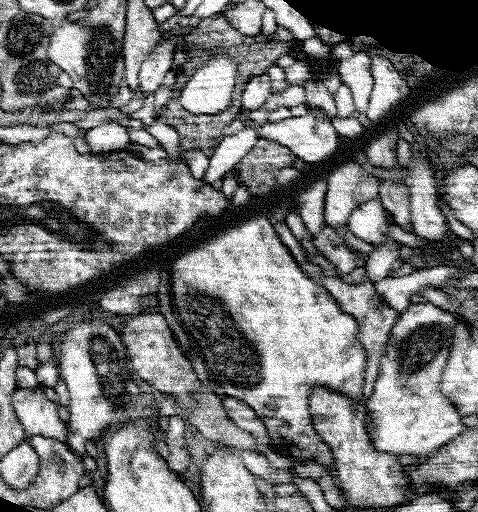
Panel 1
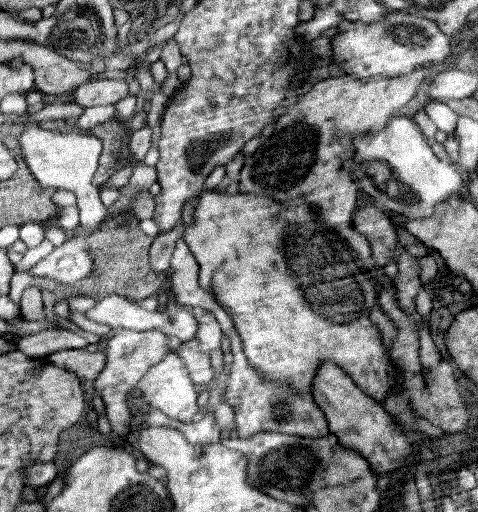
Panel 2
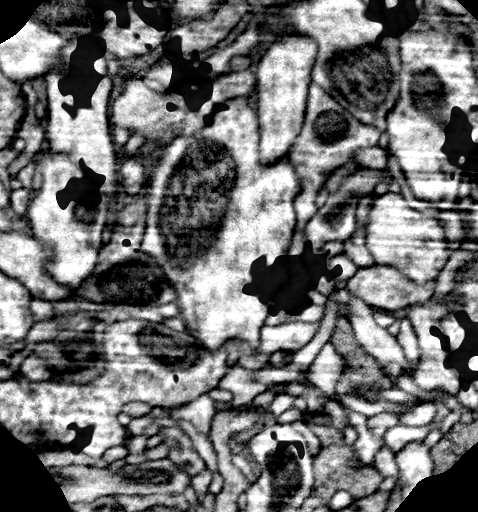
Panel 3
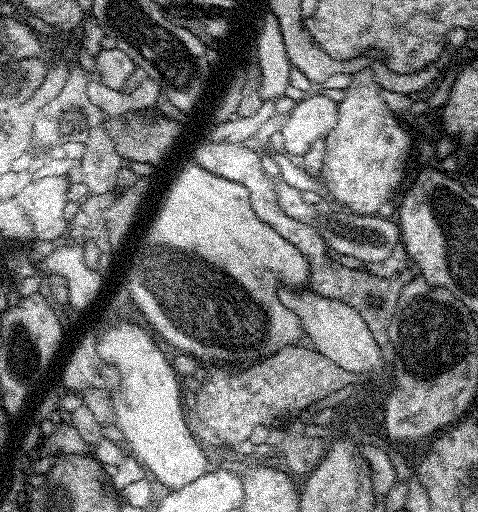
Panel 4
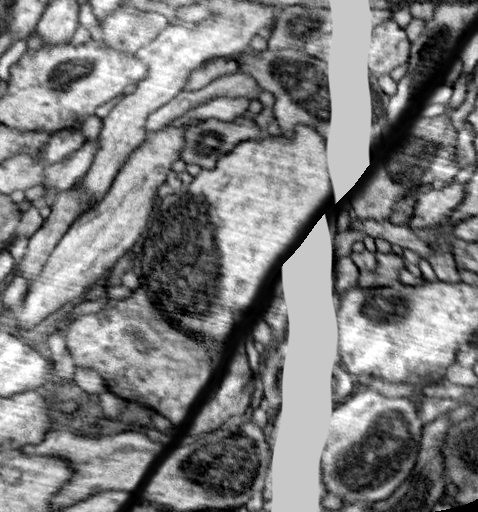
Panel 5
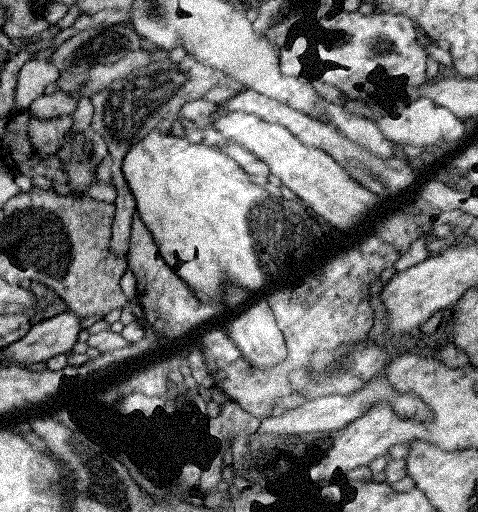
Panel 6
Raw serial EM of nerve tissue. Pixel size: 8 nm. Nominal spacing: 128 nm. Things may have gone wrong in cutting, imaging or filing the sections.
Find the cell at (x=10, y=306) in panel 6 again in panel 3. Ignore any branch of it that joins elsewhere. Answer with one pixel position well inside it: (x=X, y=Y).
(x=379, y=341)

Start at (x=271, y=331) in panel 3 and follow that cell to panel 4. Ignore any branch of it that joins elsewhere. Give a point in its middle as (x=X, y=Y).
(x=246, y=127)

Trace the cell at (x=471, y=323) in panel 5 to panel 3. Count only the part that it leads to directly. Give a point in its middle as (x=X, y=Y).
(x=414, y=244)

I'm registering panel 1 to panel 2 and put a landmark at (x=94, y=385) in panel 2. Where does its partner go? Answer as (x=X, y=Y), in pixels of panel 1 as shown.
(x=400, y=146)

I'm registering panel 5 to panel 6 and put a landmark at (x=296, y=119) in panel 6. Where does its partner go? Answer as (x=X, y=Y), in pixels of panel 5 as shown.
(x=152, y=119)

